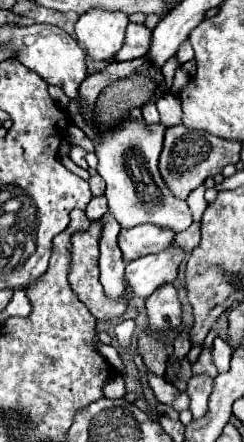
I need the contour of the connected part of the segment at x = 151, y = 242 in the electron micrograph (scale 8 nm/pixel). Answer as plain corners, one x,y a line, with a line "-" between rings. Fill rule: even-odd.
137,225
131,229
121,229
117,243
123,253
123,261
133,261
151,253
163,251
173,239
173,231
163,231
153,225

